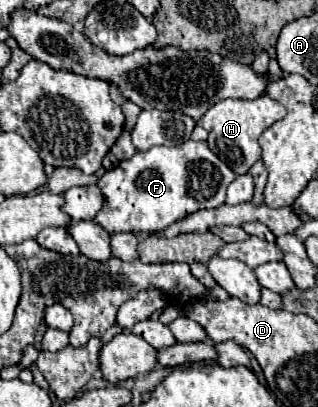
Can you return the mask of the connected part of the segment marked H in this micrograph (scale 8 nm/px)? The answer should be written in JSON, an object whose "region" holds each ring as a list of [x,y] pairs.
{"region":[[[259,96],[255,100],[221,100],[211,106],[197,124],[201,124],[209,132],[209,148],[229,164],[235,174],[247,174],[249,168],[261,158],[261,148],[257,138],[263,130],[267,130],[273,122],[285,116],[285,106],[269,96]]]}

